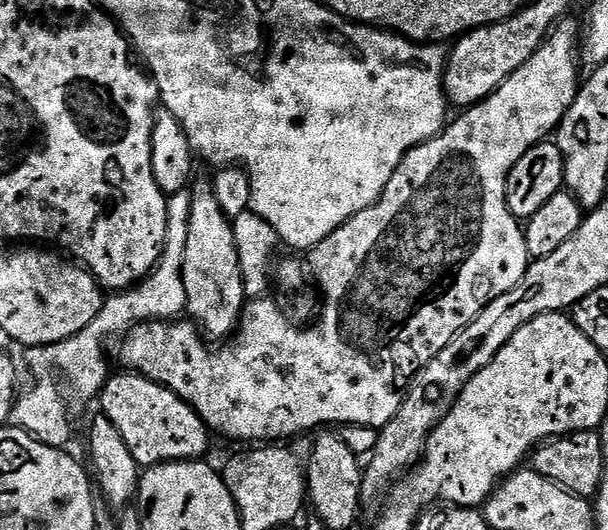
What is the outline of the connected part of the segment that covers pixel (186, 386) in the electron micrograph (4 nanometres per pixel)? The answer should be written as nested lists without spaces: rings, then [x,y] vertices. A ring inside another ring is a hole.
[[[568,16],[561,22],[555,23],[546,40],[485,100],[481,100],[475,106],[468,106],[462,111],[459,119],[452,121],[443,127],[443,130],[427,142],[422,142],[417,148],[413,148],[403,157],[401,164],[393,172],[389,184],[385,184],[385,192],[375,201],[373,206],[357,212],[345,224],[341,224],[321,244],[312,246],[309,251],[309,270],[317,283],[317,289],[321,295],[321,309],[317,315],[317,321],[310,328],[293,328],[293,323],[287,317],[282,305],[275,302],[271,296],[252,298],[244,305],[242,314],[239,315],[237,333],[230,339],[229,344],[223,344],[220,350],[210,350],[206,346],[204,335],[198,326],[190,320],[171,320],[168,322],[136,322],[126,334],[122,335],[119,346],[119,362],[124,371],[139,374],[142,378],[153,380],[157,384],[167,386],[178,398],[184,398],[201,416],[207,429],[216,435],[224,434],[227,438],[236,438],[239,442],[253,442],[249,444],[271,444],[275,438],[291,438],[294,434],[303,434],[306,430],[318,431],[320,428],[330,427],[331,422],[340,422],[340,427],[368,426],[382,428],[397,416],[397,412],[403,403],[403,396],[407,393],[411,379],[429,360],[467,327],[479,313],[484,310],[497,296],[509,292],[519,283],[521,276],[525,276],[529,265],[529,255],[526,248],[526,236],[520,219],[507,203],[507,177],[511,170],[538,142],[550,139],[559,128],[559,122],[569,112],[573,100],[577,96],[581,85],[581,26],[574,22],[574,17]]]

